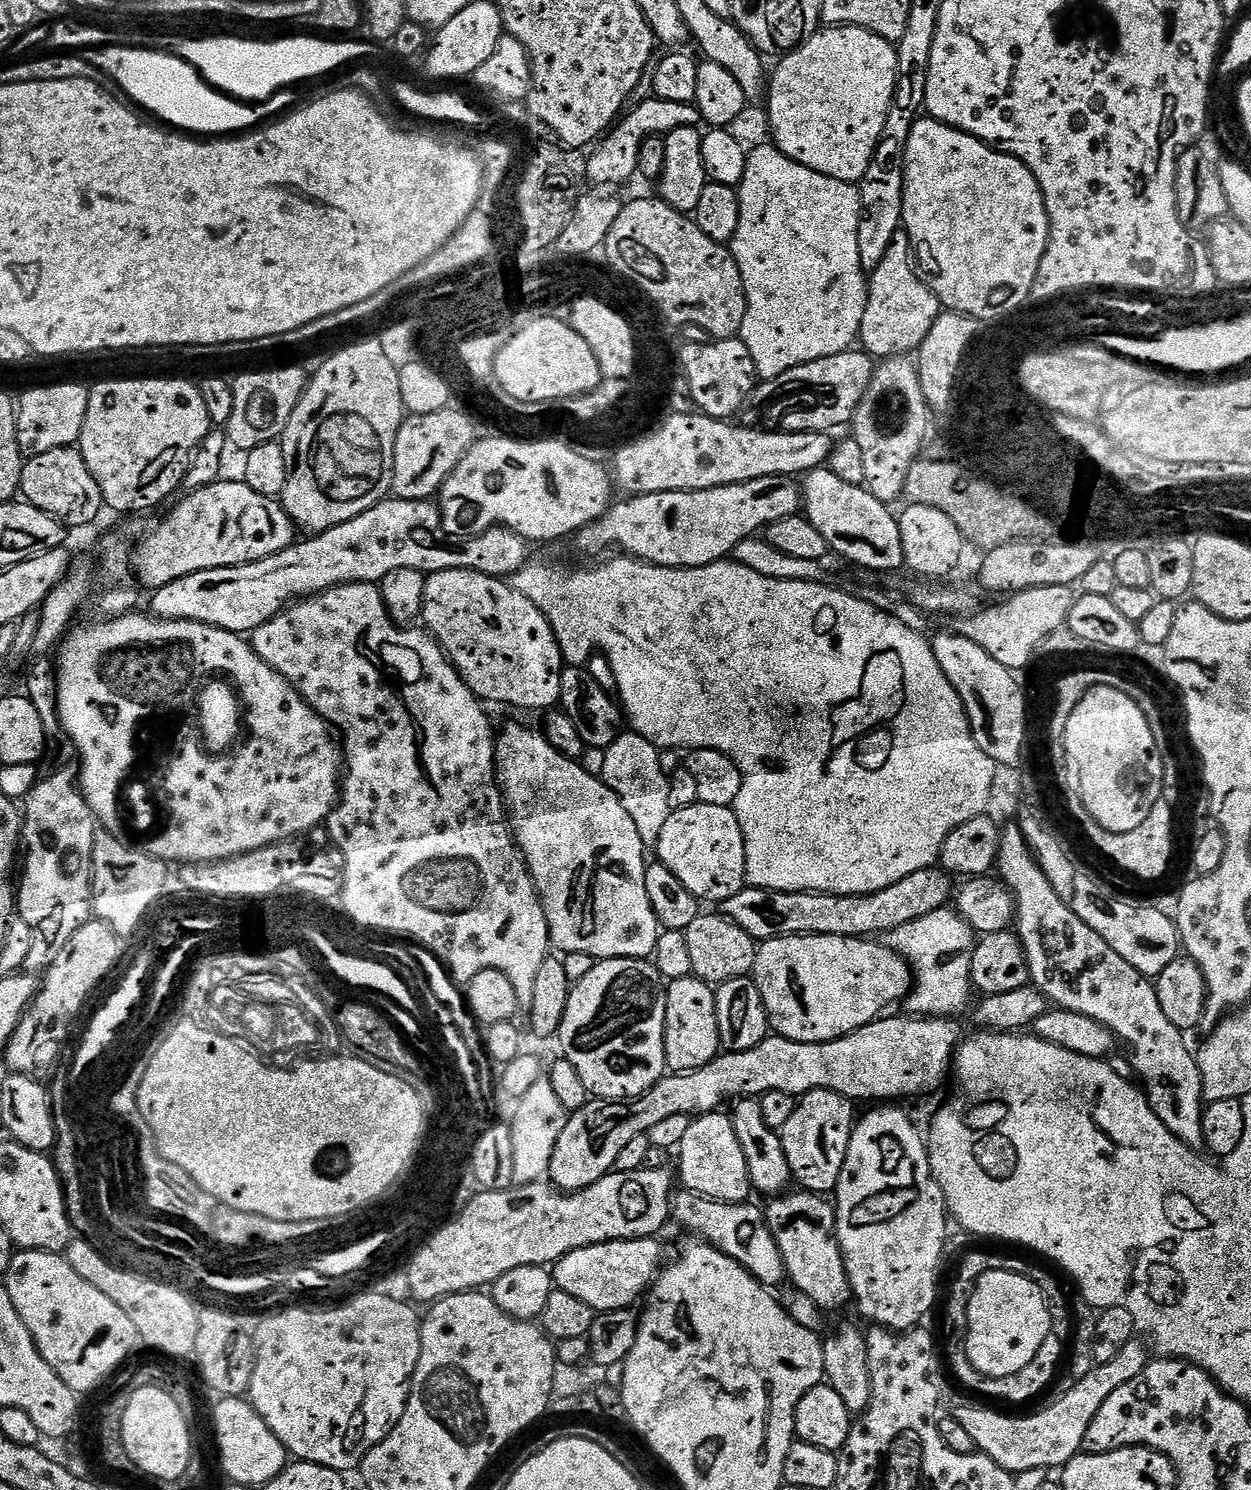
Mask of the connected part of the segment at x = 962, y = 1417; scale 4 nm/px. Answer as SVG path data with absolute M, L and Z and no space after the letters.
M1134 1338L1110 1362L1096 1364L1090 1374L1079 1377L1076 1385L1061 1400L1053 1402L1049 1408L1036 1412L1033 1416L1003 1416L992 1408L975 1408L972 1404L964 1404L950 1412L951 1419L964 1427L966 1434L974 1438L977 1449L989 1456L998 1466L1013 1474L1047 1468L1063 1469L1083 1449L1086 1430L1090 1430L1090 1422L1094 1422L1094 1414L1102 1410L1102 1402L1130 1382L1130 1378L1138 1378L1142 1370L1150 1362L1148 1348Z

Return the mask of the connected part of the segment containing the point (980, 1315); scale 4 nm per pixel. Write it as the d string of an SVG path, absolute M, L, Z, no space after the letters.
M990 1270L978 1278L968 1307L968 1330L964 1345L968 1360L979 1372L994 1378L1018 1374L1042 1345L1049 1343L1054 1317L1044 1292L1027 1274Z

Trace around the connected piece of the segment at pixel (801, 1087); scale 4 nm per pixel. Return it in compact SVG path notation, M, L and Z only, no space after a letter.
M903 1014L904 1016L888 1016L871 1020L866 1026L862 1026L858 1030L854 1030L850 1034L846 1034L837 1040L830 1042L822 1042L815 1044L814 1042L794 1042L787 1040L784 1036L777 1036L775 1034L769 1035L768 1039L762 1041L758 1046L754 1046L750 1050L742 1050L741 1052L725 1051L710 1061L706 1066L702 1066L693 1072L674 1072L666 1074L658 1081L650 1090L646 1090L641 1096L634 1096L631 1100L602 1100L599 1098L589 1099L586 1106L582 1106L578 1111L569 1115L566 1122L566 1130L562 1130L561 1136L558 1138L558 1146L554 1146L554 1158L550 1158L550 1166L548 1167L547 1179L551 1181L555 1187L562 1192L577 1192L586 1186L590 1186L594 1182L598 1182L602 1177L608 1175L613 1171L618 1162L618 1154L628 1145L630 1141L639 1136L647 1136L648 1131L654 1126L658 1126L658 1122L664 1121L665 1118L674 1118L674 1114L682 1114L683 1116L691 1116L693 1118L698 1116L705 1116L708 1112L715 1112L721 1107L720 1103L723 1100L727 1102L735 1102L741 1098L759 1098L765 1096L768 1092L785 1092L794 1097L801 1097L806 1092L813 1092L821 1088L822 1090L834 1090L838 1094L842 1094L845 1098L853 1102L859 1100L872 1100L868 1102L904 1102L907 1096L928 1096L931 1092L936 1092L944 1084L944 1079L949 1079L950 1069L954 1064L954 1053L958 1047L958 1041L961 1039L960 1032L956 1029L956 1020L952 1018L941 1018L939 1016L911 1016Z

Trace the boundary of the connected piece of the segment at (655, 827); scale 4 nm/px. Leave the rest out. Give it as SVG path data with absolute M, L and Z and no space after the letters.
M631 730L623 731L619 738L603 751L601 780L626 807L634 820L643 847L655 847L666 821L674 811L670 806L669 775L662 770L661 751L655 743Z

